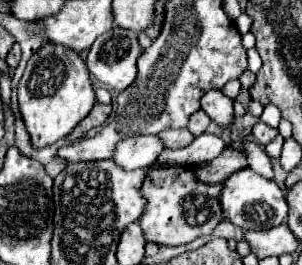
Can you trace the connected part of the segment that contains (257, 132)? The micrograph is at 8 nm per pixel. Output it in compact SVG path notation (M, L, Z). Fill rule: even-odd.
M258 122L258 124L254 126L254 130L252 130L252 136L256 138L256 142L258 142L258 144L266 146L268 142L272 142L272 140L278 136L278 130L274 130L274 128L266 126L264 122Z

